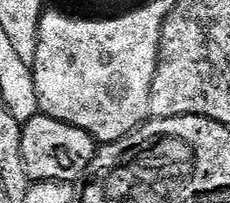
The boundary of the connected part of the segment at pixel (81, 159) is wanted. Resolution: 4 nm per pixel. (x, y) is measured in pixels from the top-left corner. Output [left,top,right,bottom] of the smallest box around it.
[20,114,98,184]

